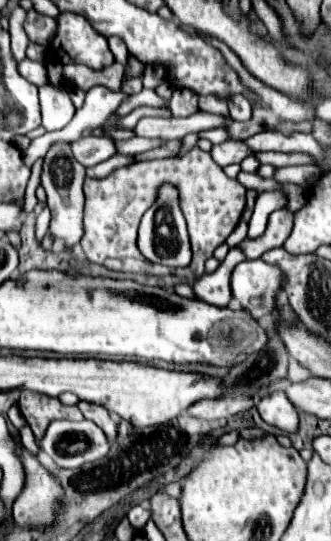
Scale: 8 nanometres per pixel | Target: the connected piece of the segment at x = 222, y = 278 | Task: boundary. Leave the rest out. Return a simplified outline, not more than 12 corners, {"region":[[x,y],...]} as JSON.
{"region":[[232,247],[224,263],[192,287],[198,299],[228,307],[232,301],[230,275],[244,261]]}

